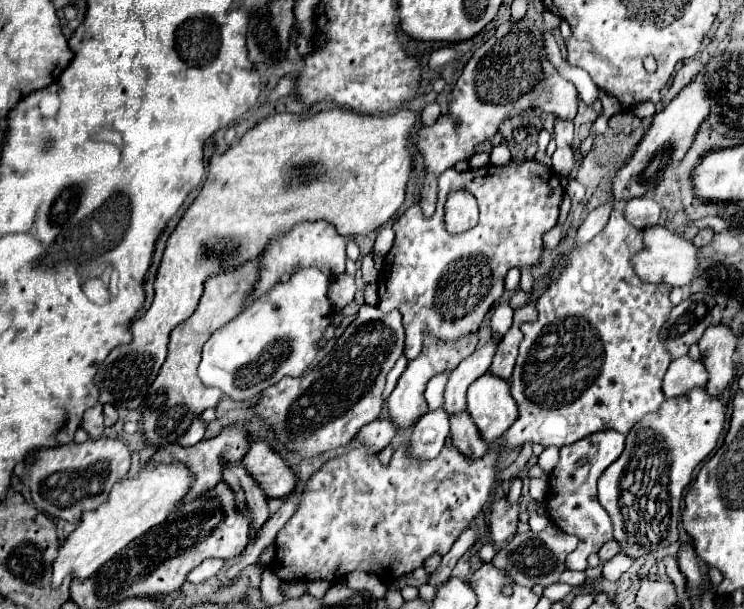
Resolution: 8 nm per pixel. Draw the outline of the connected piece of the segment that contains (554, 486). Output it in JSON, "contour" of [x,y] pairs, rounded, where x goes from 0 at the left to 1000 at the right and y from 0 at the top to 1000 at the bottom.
{"contour":[[[831,708],[798,711],[788,721],[780,721],[777,727],[753,737],[753,757],[737,787],[739,790],[737,833],[742,859],[761,875],[777,878],[780,885],[774,905],[766,908],[766,918],[761,918],[761,928],[769,938],[788,938],[790,915],[796,908],[804,908],[809,895],[823,885],[823,856],[812,839],[812,833],[801,823],[801,790],[812,777],[812,770],[820,760],[825,760],[825,754],[831,754],[836,741],[839,741],[839,714]]]}

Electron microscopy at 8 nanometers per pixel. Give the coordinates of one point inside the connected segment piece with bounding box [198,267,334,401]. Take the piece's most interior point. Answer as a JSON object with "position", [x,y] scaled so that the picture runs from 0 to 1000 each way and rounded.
{"position":[375,548]}

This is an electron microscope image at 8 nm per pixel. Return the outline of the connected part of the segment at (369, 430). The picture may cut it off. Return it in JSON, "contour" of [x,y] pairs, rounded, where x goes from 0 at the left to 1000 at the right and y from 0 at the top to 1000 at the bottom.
{"contour":[[[505,688],[503,695],[495,695],[481,708],[481,721],[497,734],[497,741],[508,744],[513,741],[527,718],[535,711],[535,701],[524,688]]]}

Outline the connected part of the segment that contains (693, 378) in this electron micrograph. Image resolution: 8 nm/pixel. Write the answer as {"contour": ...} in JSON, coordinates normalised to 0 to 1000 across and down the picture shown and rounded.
{"contour":[[[919,583],[901,596],[901,603],[892,616],[890,642],[892,642],[895,655],[901,655],[901,652],[919,649],[922,642],[927,642],[933,635],[946,635],[949,626],[952,626],[952,609],[946,603],[946,593]]]}

